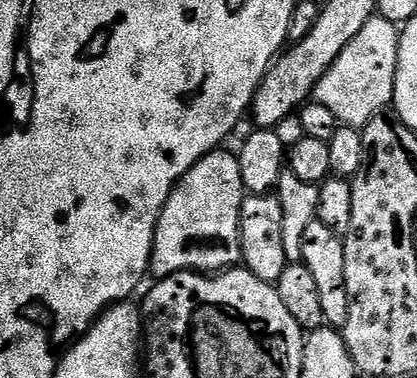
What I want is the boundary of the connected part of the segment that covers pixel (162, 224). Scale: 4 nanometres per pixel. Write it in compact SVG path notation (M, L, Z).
M217 148L198 160L190 172L186 172L176 181L176 187L170 192L162 212L158 216L158 224L154 232L152 245L152 264L150 274L159 280L177 274L183 270L197 272L219 272L235 267L241 261L240 252L240 217L246 191L242 184L242 168L240 159L225 148Z

